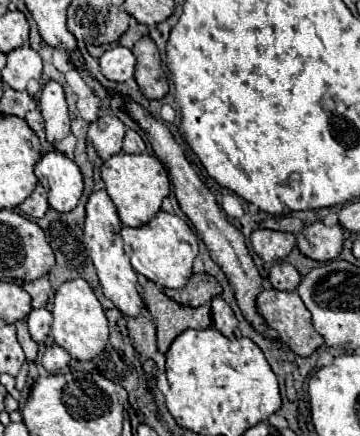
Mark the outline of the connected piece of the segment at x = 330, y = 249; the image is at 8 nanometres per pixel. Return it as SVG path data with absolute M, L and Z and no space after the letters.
M323 222L309 224L297 234L297 248L317 262L335 260L343 248L343 228L339 224L327 228Z

